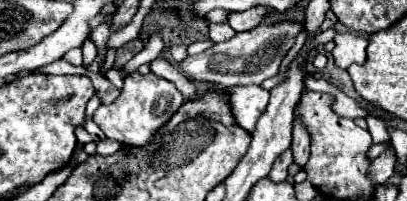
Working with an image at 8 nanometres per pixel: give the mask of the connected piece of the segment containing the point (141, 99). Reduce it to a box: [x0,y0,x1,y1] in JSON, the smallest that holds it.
[94,71,184,147]

